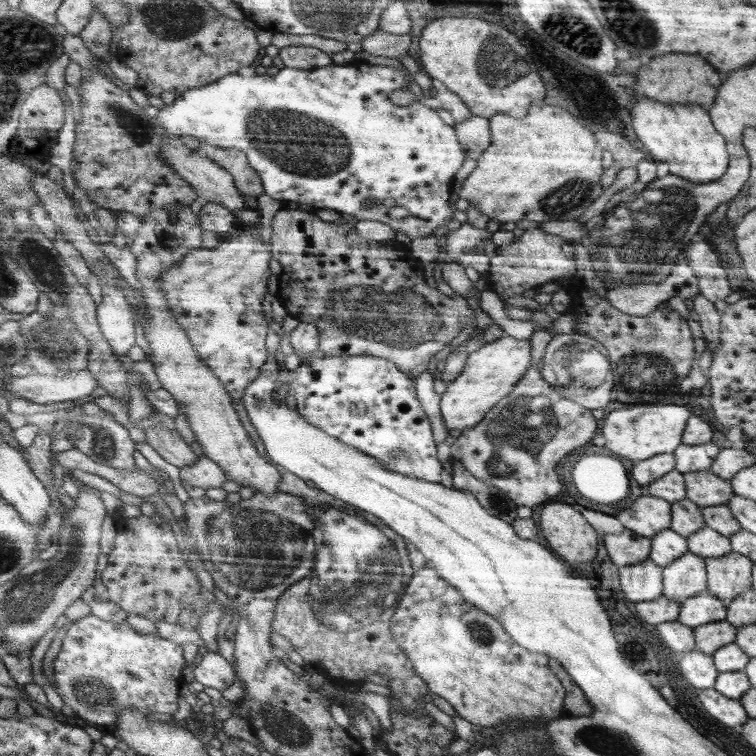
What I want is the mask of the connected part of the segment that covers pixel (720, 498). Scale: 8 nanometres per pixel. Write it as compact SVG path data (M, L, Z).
M709 470L684 473L686 499L700 507L726 505L734 495L731 482Z

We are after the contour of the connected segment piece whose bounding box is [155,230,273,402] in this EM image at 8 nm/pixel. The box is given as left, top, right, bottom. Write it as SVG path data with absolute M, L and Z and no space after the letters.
M239 230L225 236L222 243L212 249L195 249L178 265L168 268L155 279L156 284L166 295L168 311L191 340L192 347L216 376L235 402L240 402L248 383L260 374L260 366L268 360L266 354L266 332L268 324L262 316L262 298L265 298L266 282L270 279L270 260L273 259L271 245L266 246L259 235L251 235Z

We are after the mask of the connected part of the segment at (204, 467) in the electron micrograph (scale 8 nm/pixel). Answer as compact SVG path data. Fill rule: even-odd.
M200 457L196 463L179 469L180 482L188 486L198 486L202 489L218 488L228 481L226 470L222 470L218 463L206 457Z

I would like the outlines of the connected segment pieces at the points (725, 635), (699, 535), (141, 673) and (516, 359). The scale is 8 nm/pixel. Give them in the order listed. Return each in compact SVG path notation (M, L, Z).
M716 621L693 629L695 651L707 653L711 656L718 648L733 643L737 628L727 621Z
M702 527L694 534L688 535L687 540L688 552L696 553L704 559L721 557L732 552L731 539L710 527Z
M89 615L86 618L78 620L76 623L69 624L67 635L63 640L62 650L54 660L54 680L49 680L50 684L54 684L62 699L70 706L74 713L85 719L88 724L105 729L108 725L116 725L118 716L124 708L132 708L132 710L140 710L144 714L158 712L161 716L174 715L178 710L178 690L180 690L180 678L182 678L182 670L184 670L184 658L182 658L182 646L160 638L157 634L139 634L128 624L127 621L122 623L108 622L101 620L98 616Z
M504 335L486 343L468 355L464 369L458 378L447 386L440 399L440 416L446 430L464 430L482 422L484 415L496 406L499 400L510 395L516 383L527 374L532 366L532 344L530 340L518 340Z

